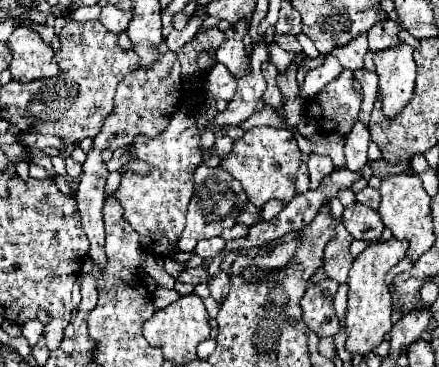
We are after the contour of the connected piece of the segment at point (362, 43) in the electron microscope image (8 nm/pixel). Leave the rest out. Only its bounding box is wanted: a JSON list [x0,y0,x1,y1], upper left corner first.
[333,35,369,69]

